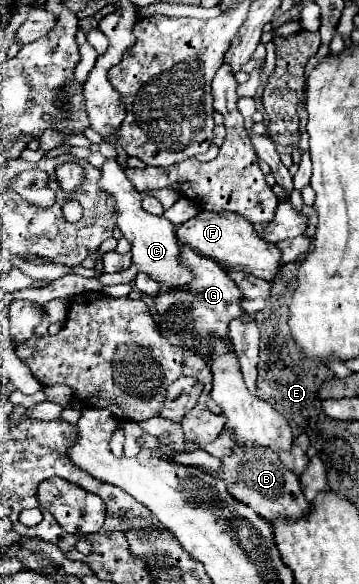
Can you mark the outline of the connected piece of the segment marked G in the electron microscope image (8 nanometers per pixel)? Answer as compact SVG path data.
M181 245L181 263L193 269L195 283L189 291L167 291L161 289L161 293L155 299L155 307L159 313L159 329L161 335L179 347L187 347L199 355L205 353L207 337L227 337L229 321L243 315L243 309L239 305L241 291L237 285L229 279L227 271L223 271L213 259L203 257L195 253L191 247Z

